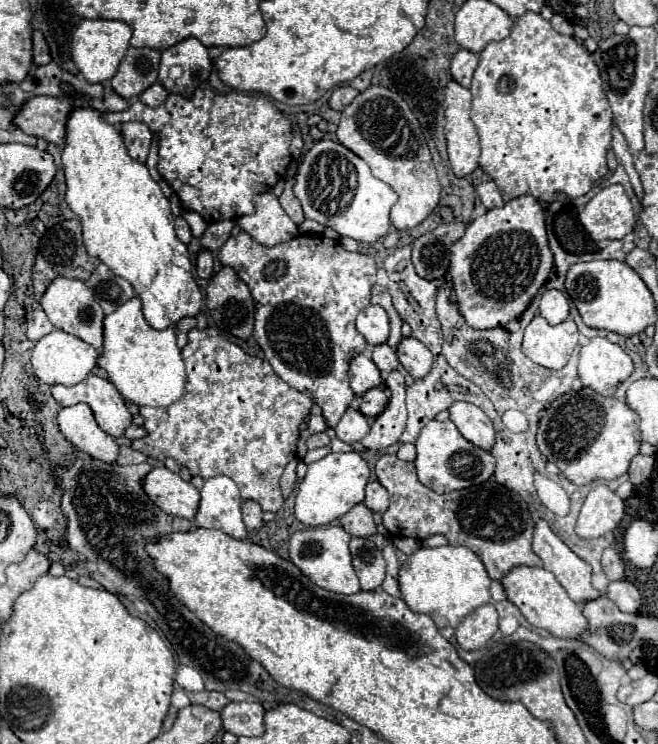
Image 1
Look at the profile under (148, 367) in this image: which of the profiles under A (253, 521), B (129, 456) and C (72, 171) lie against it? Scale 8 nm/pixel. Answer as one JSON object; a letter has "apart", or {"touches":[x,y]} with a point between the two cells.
{"A":"apart","B":"apart","C":{"touches":[146,319]}}

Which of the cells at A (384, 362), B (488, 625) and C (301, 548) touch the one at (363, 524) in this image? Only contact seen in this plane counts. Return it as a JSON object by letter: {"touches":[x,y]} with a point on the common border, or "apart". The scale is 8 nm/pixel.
{"A":"apart","B":"apart","C":{"touches":[345,530]}}

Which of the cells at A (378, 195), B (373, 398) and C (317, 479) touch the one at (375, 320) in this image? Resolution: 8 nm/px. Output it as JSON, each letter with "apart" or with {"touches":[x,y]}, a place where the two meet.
{"A":"apart","B":"apart","C":"apart"}

